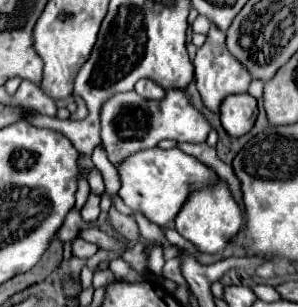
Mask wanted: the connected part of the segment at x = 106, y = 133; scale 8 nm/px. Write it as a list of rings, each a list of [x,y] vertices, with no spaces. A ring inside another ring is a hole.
[[[170,89],[160,103],[142,101],[134,91],[130,91],[112,97],[112,101],[106,101],[106,105],[102,107],[102,145],[106,147],[112,165],[120,165],[132,153],[156,147],[162,139],[204,143],[208,133],[210,123],[190,105],[184,91]]]

